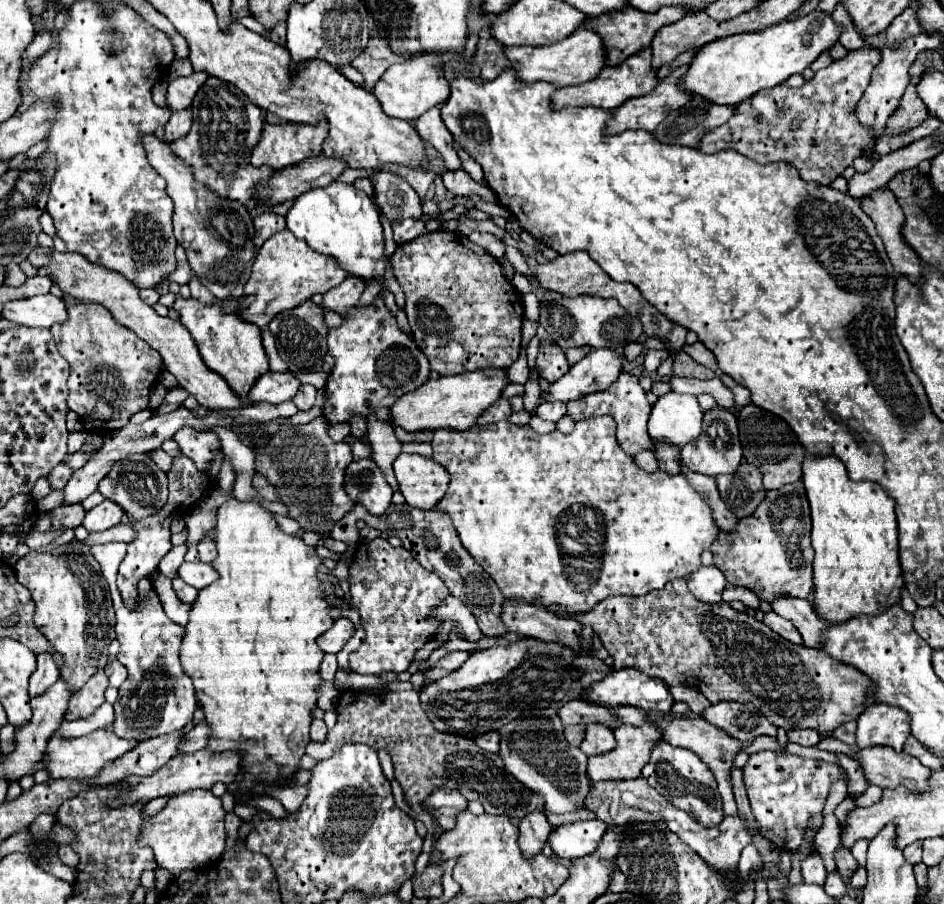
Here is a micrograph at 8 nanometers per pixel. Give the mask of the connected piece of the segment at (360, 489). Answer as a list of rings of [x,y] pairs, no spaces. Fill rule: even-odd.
[[[356,460],[346,468],[348,496],[362,504],[372,516],[382,516],[392,500],[392,488],[384,480],[384,474],[374,464],[374,460]]]

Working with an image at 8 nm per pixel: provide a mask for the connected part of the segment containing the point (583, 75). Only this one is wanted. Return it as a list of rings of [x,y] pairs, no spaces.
[[[580,28],[576,30],[572,36],[560,40],[558,44],[552,46],[520,46],[520,48],[504,48],[504,54],[508,54],[508,66],[512,66],[516,70],[518,80],[526,82],[526,84],[534,84],[534,82],[548,82],[556,88],[564,88],[564,86],[576,86],[588,80],[594,80],[598,76],[598,72],[606,66],[606,58],[604,58],[604,46],[598,34]]]

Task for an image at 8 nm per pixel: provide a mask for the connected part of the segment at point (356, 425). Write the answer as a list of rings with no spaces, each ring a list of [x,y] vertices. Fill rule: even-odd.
[[[354,415],[350,419],[351,431],[356,438],[362,438],[367,432],[367,423],[365,418],[360,415]]]

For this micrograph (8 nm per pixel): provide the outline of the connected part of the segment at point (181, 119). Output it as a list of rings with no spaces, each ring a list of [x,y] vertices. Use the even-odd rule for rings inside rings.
[[[190,108],[188,110],[182,110],[182,112],[174,112],[168,120],[168,124],[164,126],[164,140],[166,142],[174,142],[178,138],[182,138],[192,126],[192,112]]]

